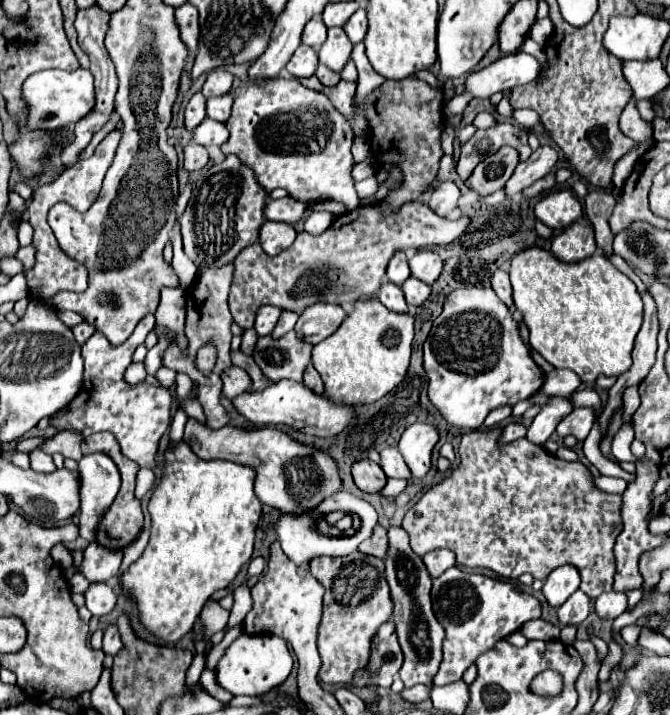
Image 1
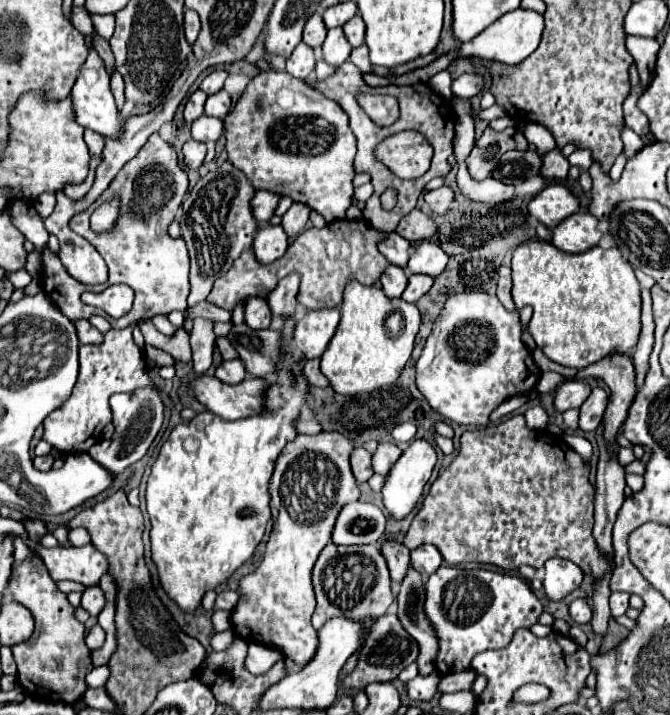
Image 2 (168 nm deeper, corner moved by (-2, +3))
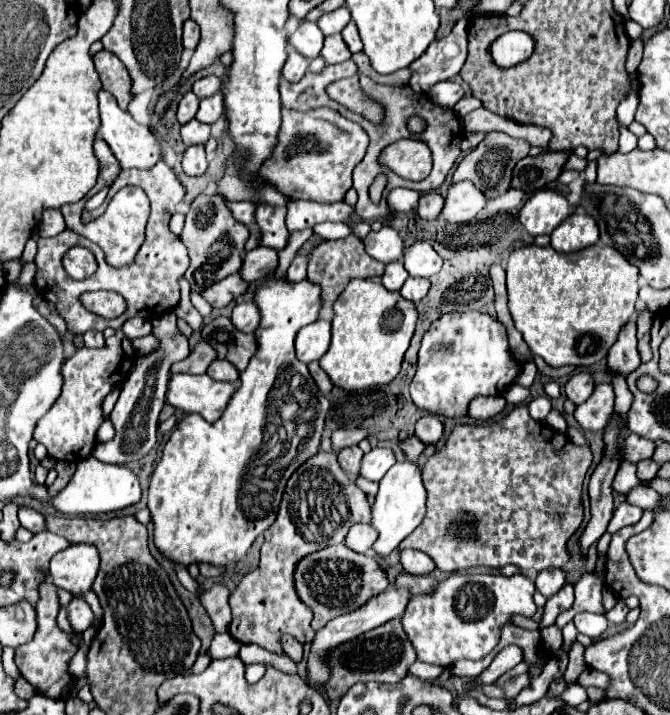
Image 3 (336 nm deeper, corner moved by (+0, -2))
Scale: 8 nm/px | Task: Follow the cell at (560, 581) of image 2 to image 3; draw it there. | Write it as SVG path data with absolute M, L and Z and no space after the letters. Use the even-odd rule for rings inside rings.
M547 568L547 570L541 570L535 578L535 586L537 590L545 596L545 598L551 598L555 596L567 582L567 574L561 570L561 568Z

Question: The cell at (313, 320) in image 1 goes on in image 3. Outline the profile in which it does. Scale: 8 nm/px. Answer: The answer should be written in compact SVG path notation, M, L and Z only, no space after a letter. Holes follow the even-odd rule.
M319 318L313 324L309 324L297 332L297 338L295 338L297 358L303 364L315 362L327 352L329 342L331 342L331 322Z

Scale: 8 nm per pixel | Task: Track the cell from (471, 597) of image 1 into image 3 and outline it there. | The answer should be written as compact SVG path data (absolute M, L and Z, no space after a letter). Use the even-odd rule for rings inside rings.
M451 574L437 582L433 592L411 596L403 614L403 628L417 650L417 658L441 668L453 666L457 660L481 660L485 658L501 638L501 628L511 624L515 614L533 616L535 584L523 574L511 578L501 574L485 576L461 576Z

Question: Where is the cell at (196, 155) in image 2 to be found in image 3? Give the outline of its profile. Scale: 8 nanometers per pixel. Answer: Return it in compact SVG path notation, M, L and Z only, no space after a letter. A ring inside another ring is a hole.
M189 146L183 156L183 170L189 176L201 176L207 170L207 160L205 160L205 146Z

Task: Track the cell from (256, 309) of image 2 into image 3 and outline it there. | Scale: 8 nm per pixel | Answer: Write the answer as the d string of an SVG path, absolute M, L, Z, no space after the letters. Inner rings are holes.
M243 302L243 304L237 304L233 308L233 314L231 314L231 322L241 330L241 332L247 332L247 334L253 334L261 322L261 314L259 314L259 308L255 302Z

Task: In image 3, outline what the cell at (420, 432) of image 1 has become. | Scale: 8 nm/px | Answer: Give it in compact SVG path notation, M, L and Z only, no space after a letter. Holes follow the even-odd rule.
M397 462L389 468L389 472L379 482L379 492L373 504L371 524L379 532L373 550L379 556L387 556L391 550L399 546L403 538L407 538L425 518L425 488L421 480L421 470L413 462Z

